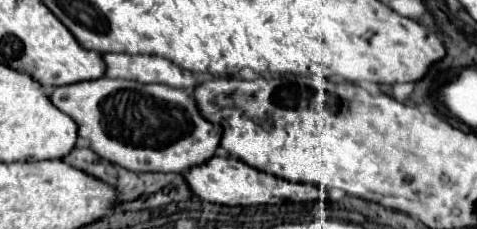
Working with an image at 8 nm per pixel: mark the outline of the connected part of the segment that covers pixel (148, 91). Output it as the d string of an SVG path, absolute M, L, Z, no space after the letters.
M98 78L60 86L50 98L78 122L80 138L88 140L94 152L132 172L186 172L210 160L220 146L222 126L208 122L198 112L192 94L180 88Z

